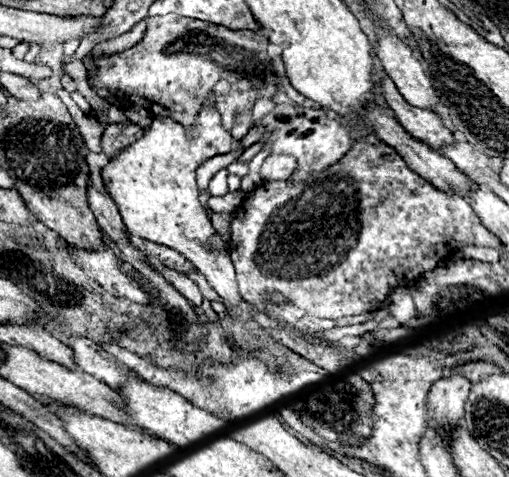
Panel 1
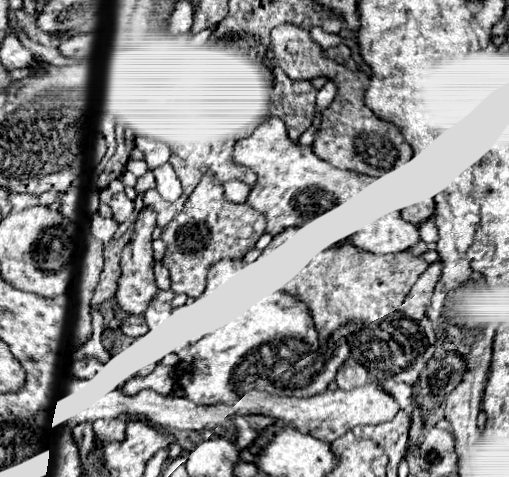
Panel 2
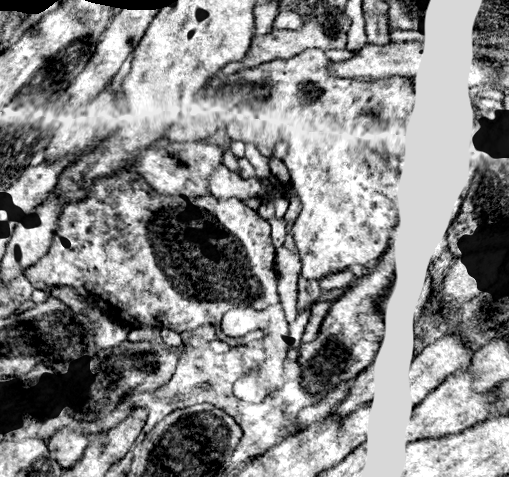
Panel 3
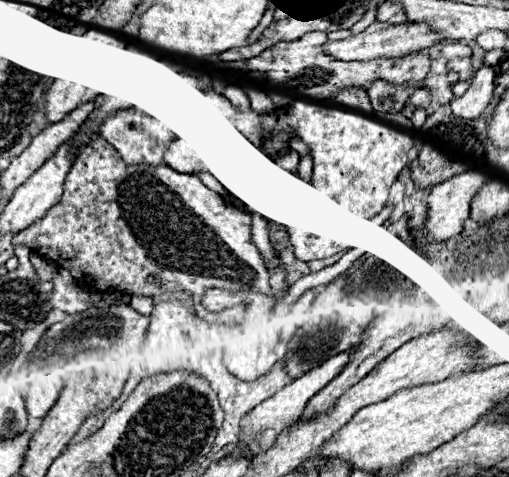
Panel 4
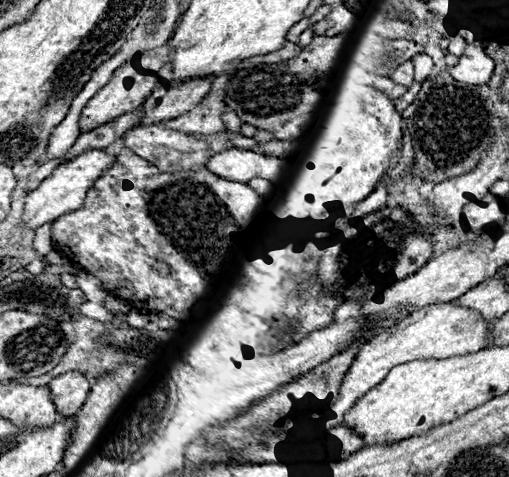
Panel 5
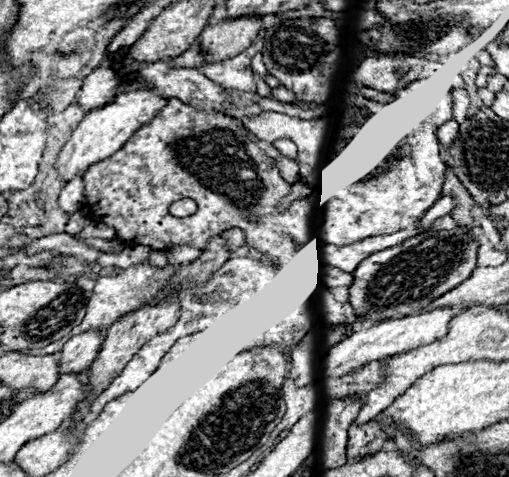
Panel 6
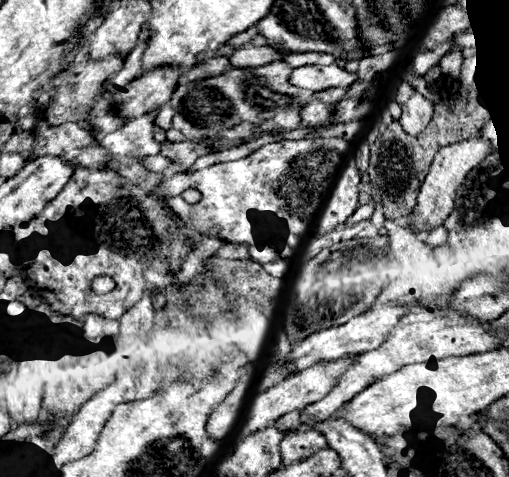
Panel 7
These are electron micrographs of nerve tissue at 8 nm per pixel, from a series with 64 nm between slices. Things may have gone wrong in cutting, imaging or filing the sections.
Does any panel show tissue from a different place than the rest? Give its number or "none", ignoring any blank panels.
2

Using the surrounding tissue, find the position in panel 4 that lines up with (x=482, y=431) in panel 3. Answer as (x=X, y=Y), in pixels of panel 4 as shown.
(x=424, y=398)

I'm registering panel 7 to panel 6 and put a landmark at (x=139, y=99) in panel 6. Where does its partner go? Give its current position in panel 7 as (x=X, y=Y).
(x=44, y=172)

